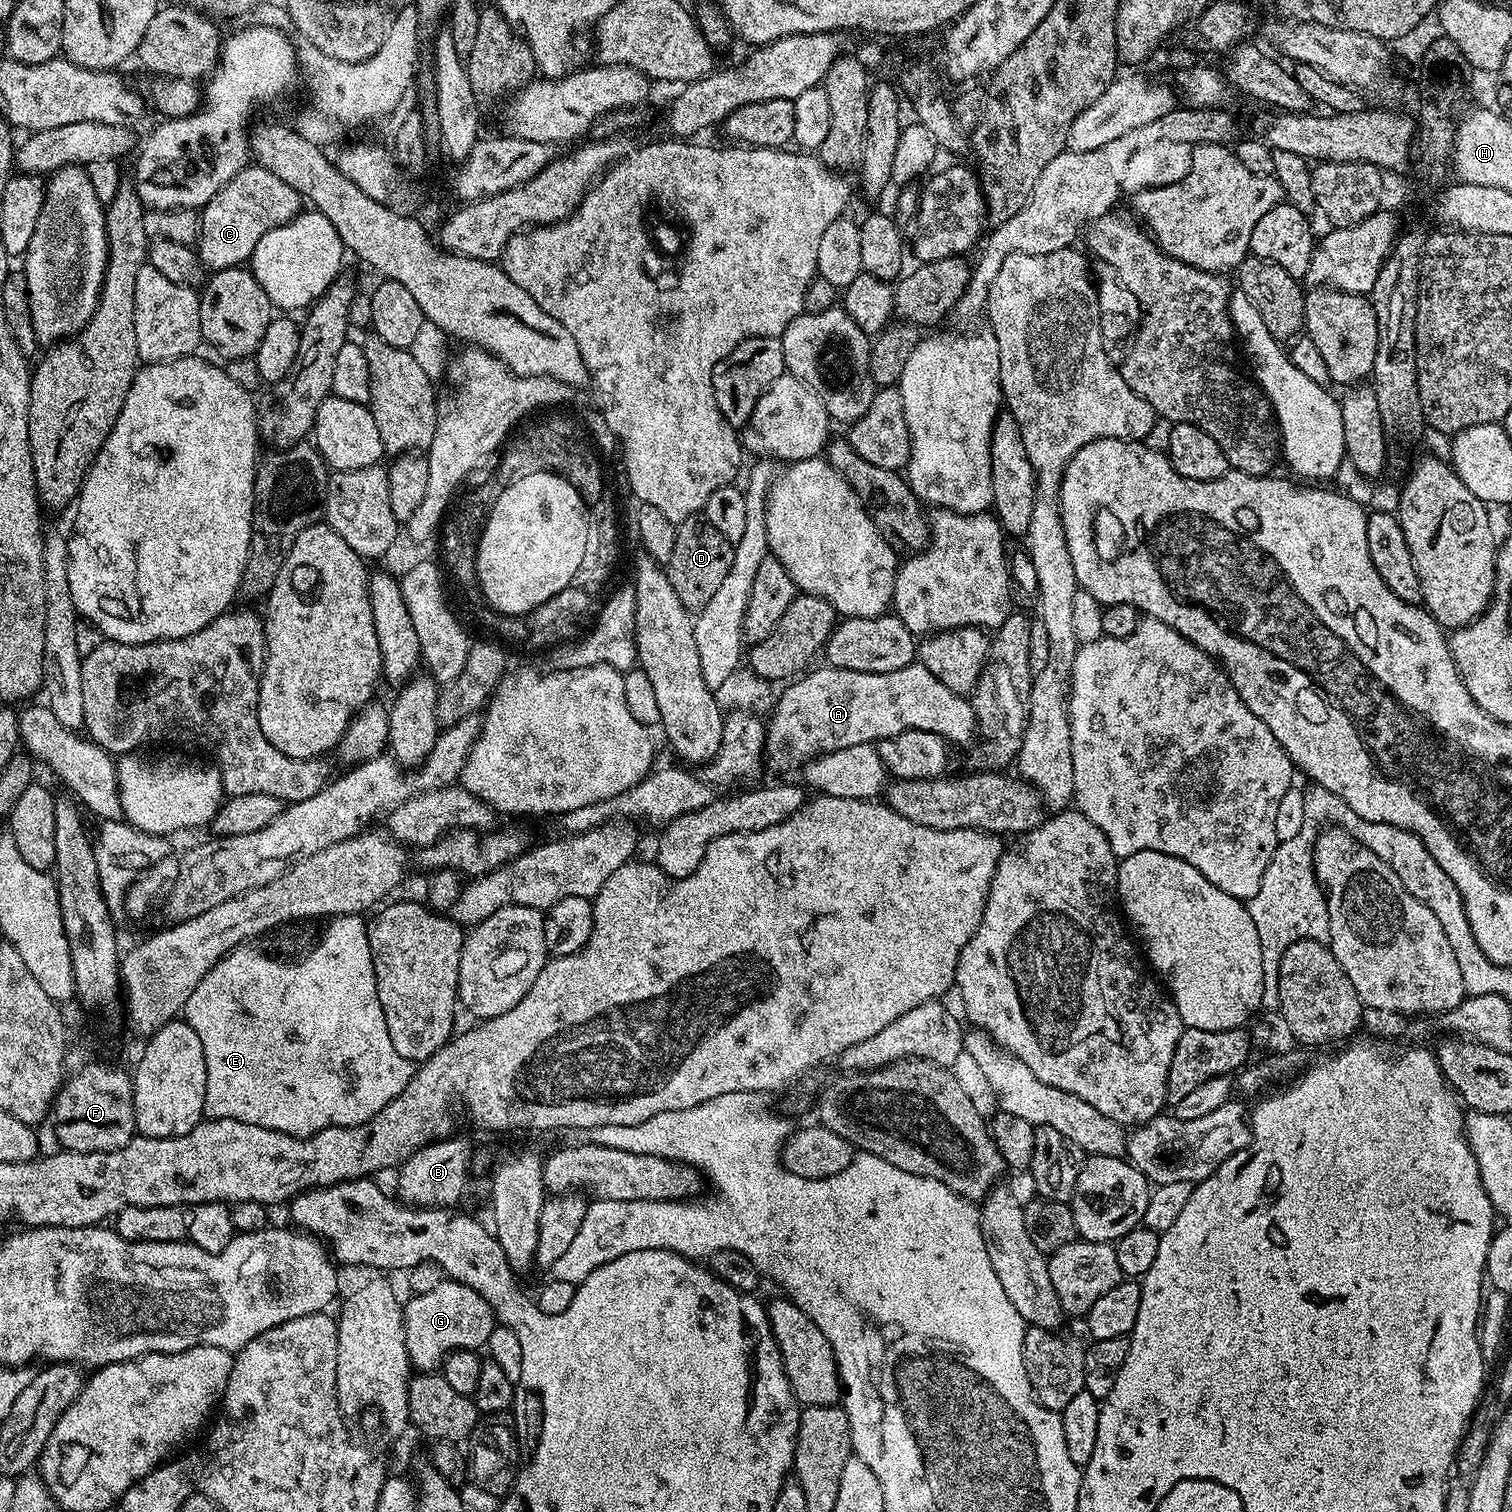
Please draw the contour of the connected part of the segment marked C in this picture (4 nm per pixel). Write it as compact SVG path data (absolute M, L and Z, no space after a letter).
M246 166L210 202L198 216L198 255L205 269L221 272L244 266L251 261L262 234L283 224L291 224L302 211L302 197L294 186L286 186L278 174L259 166Z

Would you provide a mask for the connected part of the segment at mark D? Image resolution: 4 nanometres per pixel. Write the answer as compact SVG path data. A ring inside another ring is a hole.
M703 518L679 521L674 542L674 554L670 554L670 562L666 566L670 586L674 586L674 594L690 610L699 610L714 598L718 586L722 586L722 578L730 574L733 545L714 526L710 526Z

